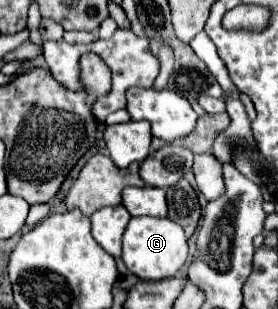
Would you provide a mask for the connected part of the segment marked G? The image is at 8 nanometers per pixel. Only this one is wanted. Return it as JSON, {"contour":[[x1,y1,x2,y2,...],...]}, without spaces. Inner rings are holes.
{"contour":[[132,217,126,233,124,233,124,245,122,245,122,259,134,275,138,275,144,281,158,281,172,277,188,257,188,243,184,229,170,221,168,217]]}

